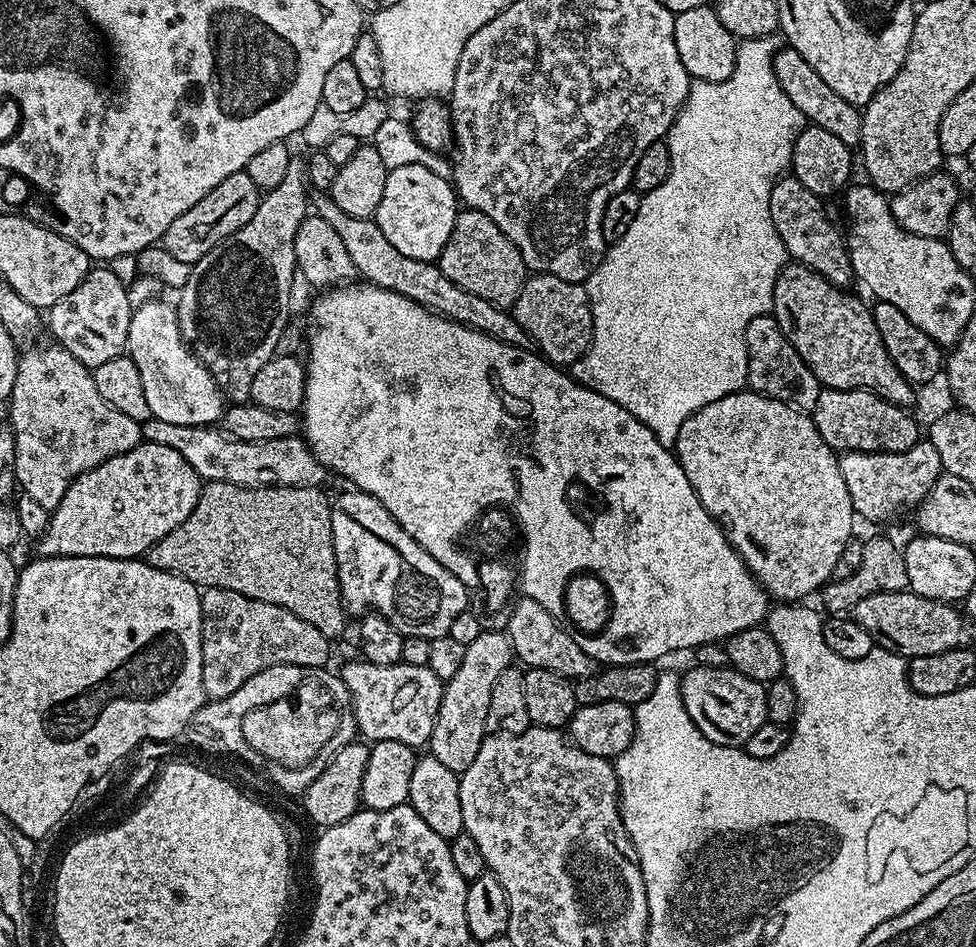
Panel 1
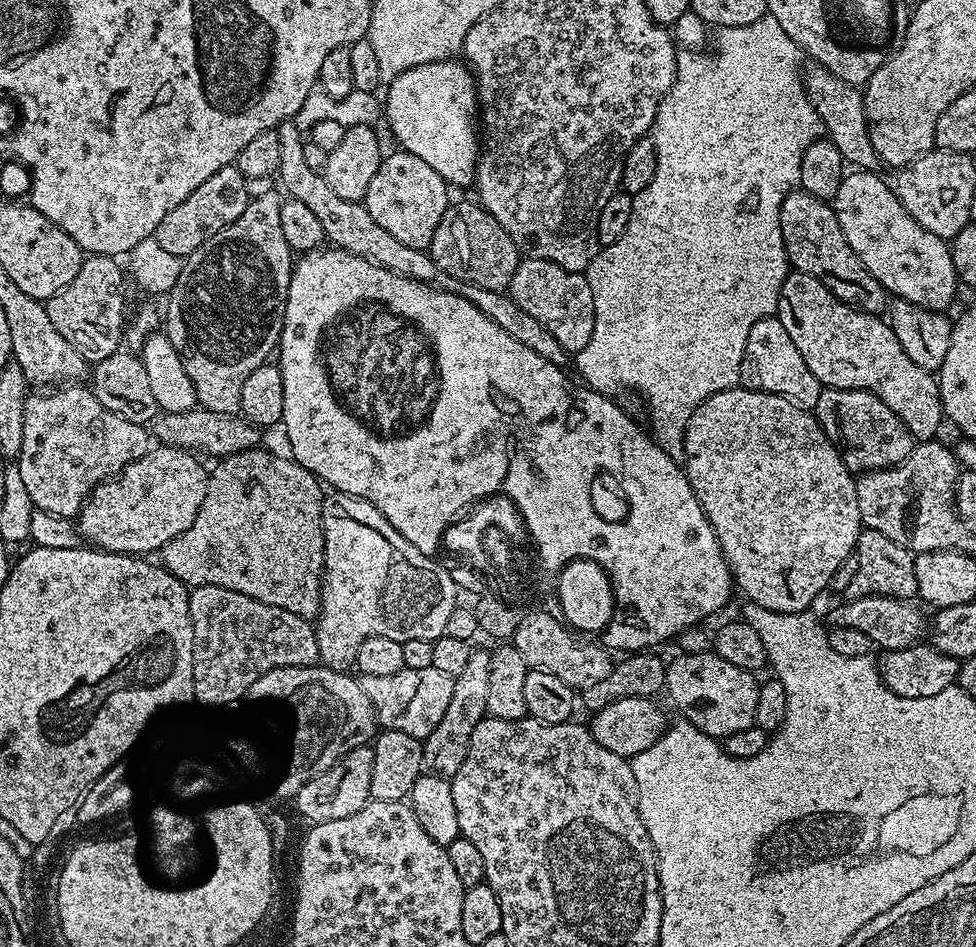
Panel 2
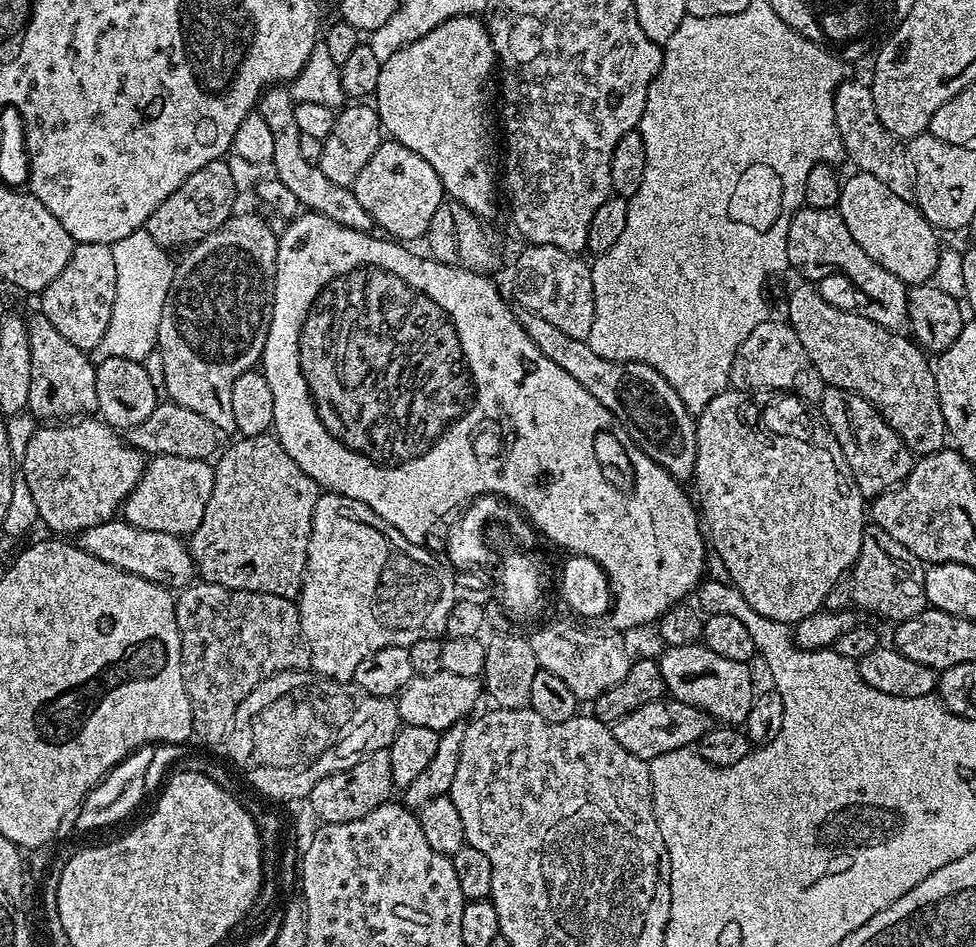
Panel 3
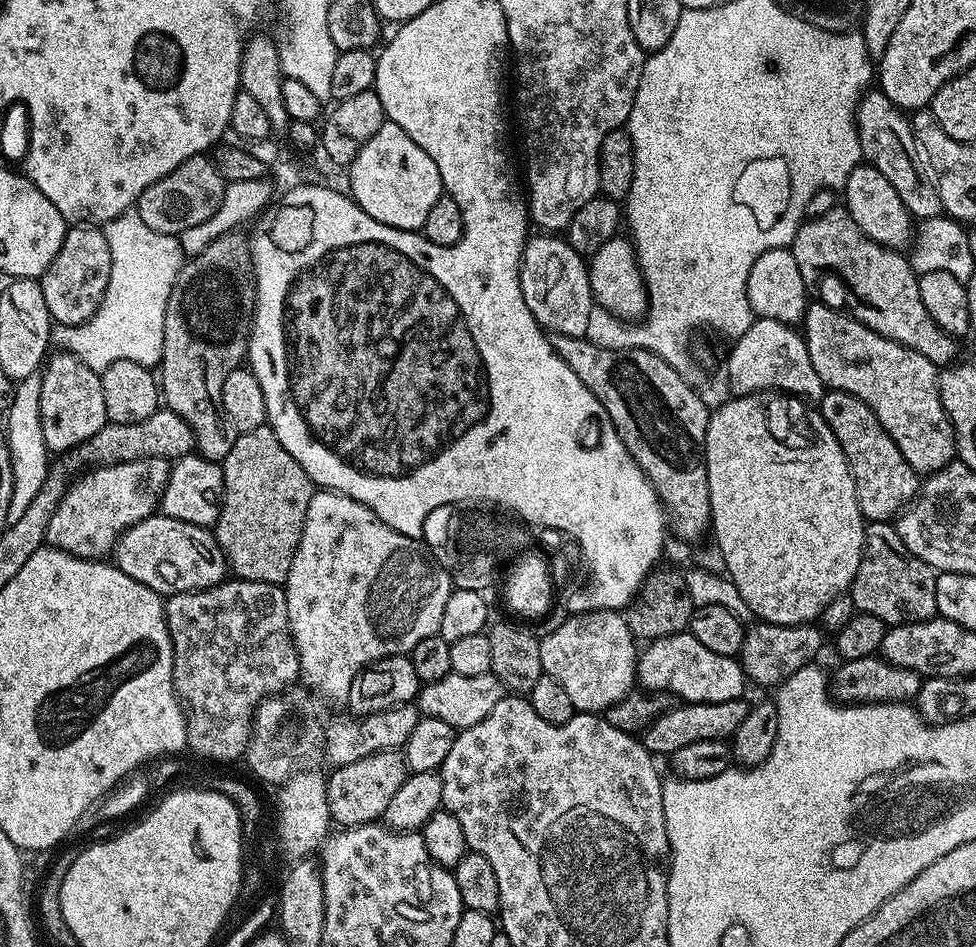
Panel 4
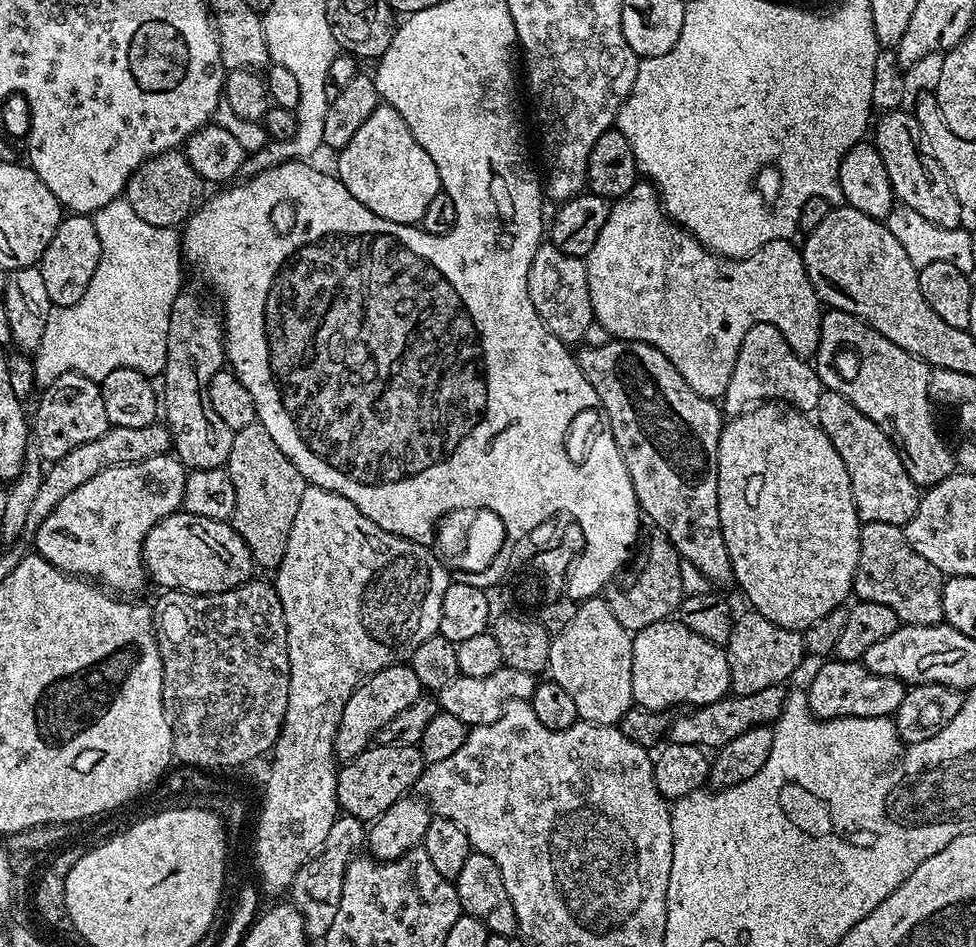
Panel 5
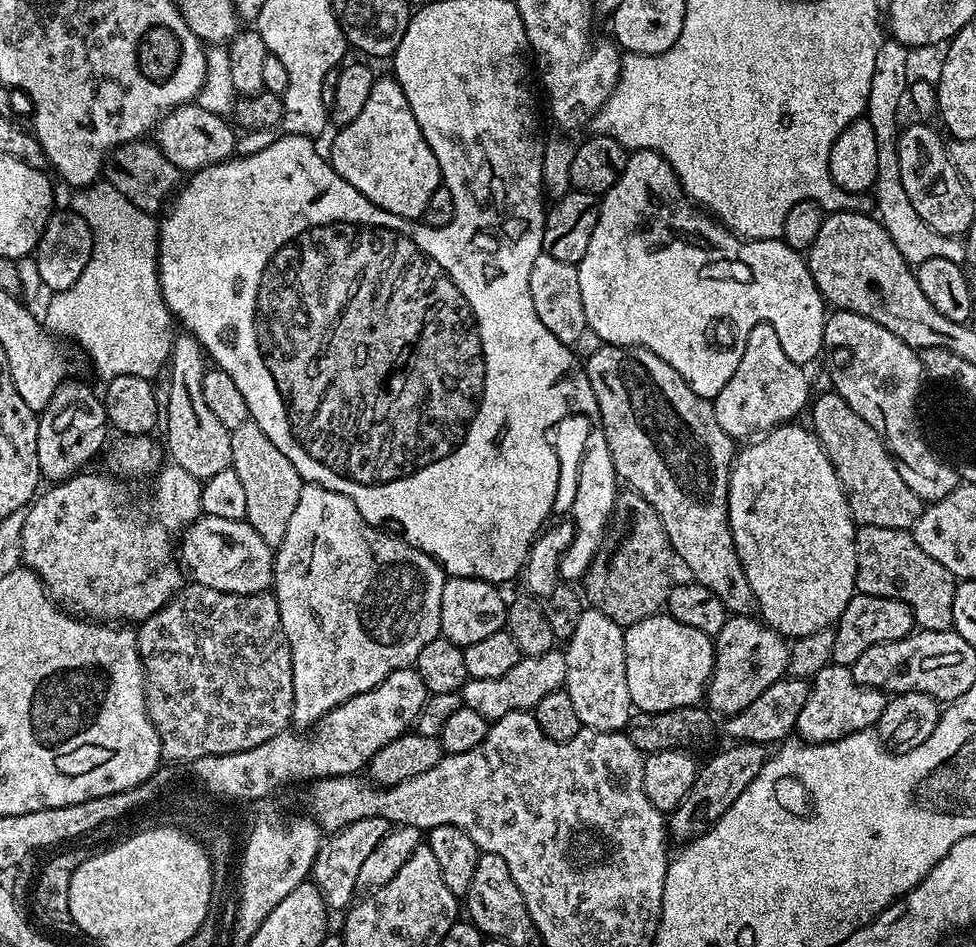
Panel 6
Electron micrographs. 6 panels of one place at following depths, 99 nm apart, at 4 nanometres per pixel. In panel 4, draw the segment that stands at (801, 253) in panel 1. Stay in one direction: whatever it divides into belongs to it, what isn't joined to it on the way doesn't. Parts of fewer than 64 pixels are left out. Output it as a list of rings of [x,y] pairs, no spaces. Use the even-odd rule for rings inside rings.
[[[843,206],[831,208],[826,214],[805,219],[790,245],[794,262],[802,270],[805,284],[812,286],[823,272],[833,272],[844,279],[844,284],[856,295],[854,315],[870,330],[918,350],[937,366],[948,366],[957,359],[957,337],[946,334],[926,314],[922,294],[918,294],[918,273],[912,268],[911,259],[895,248],[884,248],[874,242],[850,218]]]

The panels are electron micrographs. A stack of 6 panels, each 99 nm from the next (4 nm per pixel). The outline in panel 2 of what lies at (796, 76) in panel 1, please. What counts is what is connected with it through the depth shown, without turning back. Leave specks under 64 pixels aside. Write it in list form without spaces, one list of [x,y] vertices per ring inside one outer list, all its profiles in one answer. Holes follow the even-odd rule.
[[[812,66],[809,72],[807,69],[803,73],[802,79],[804,90],[816,108],[818,118],[822,118],[827,139],[832,140],[834,146],[838,146],[845,162],[856,170],[879,169],[881,162],[870,142],[870,134],[868,133],[863,91],[857,85],[842,82],[837,76],[819,66]]]

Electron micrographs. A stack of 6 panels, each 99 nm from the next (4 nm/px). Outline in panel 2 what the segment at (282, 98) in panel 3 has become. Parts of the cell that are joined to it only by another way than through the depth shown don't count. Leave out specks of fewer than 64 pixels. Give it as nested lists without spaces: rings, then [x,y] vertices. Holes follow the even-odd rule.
[[[285,122],[275,129],[278,134],[280,152],[280,170],[278,180],[284,183],[283,191],[292,195],[295,202],[302,202],[322,222],[327,243],[329,245],[346,250],[355,256],[361,256],[371,260],[373,264],[380,264],[386,270],[402,274],[406,278],[435,281],[441,275],[440,267],[432,261],[431,255],[423,248],[411,248],[393,238],[374,218],[370,218],[370,210],[364,208],[363,203],[346,198],[338,198],[334,190],[330,190],[330,182],[320,172],[312,170],[305,163],[305,155],[302,154],[305,137],[300,136],[301,125],[296,122]]]

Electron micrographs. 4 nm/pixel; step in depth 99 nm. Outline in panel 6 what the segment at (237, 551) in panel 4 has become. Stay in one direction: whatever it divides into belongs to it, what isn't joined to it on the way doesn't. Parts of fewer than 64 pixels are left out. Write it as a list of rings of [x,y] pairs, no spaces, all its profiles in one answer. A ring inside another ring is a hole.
[[[248,421],[242,426],[231,429],[232,434],[232,463],[231,467],[238,474],[238,479],[242,481],[242,487],[246,493],[246,514],[244,520],[248,522],[254,530],[258,530],[258,538],[266,542],[274,550],[280,547],[282,538],[286,538],[286,525],[290,522],[290,517],[294,514],[294,506],[298,506],[298,498],[302,481],[298,470],[262,434],[262,430],[254,421]]]

